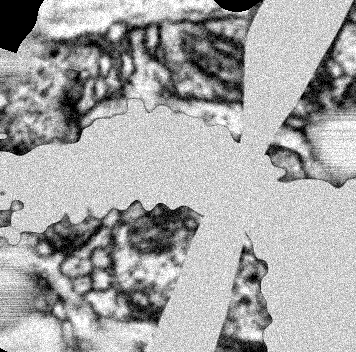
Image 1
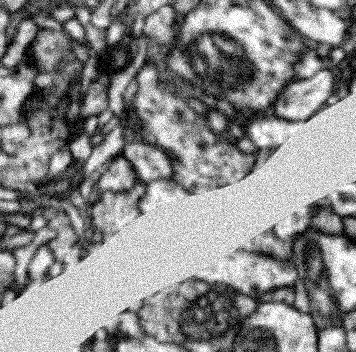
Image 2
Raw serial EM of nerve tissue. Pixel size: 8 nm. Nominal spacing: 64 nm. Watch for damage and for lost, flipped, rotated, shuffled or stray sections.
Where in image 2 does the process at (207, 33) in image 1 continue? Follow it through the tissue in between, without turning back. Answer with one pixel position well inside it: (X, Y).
(180, 310)

